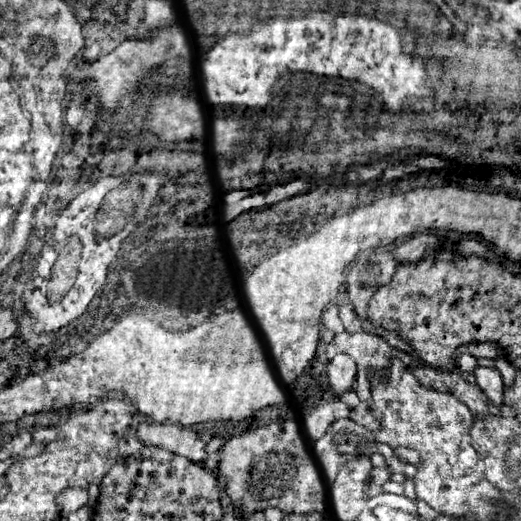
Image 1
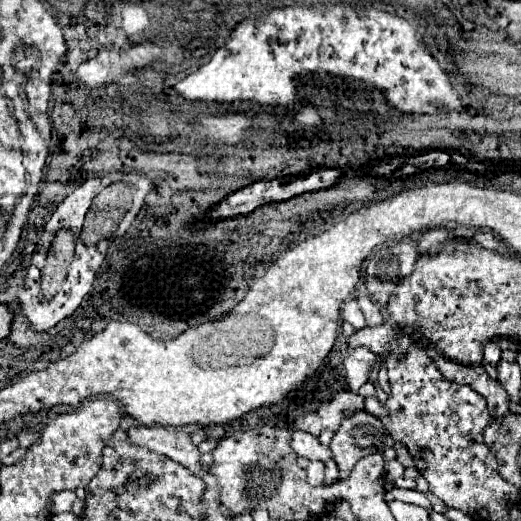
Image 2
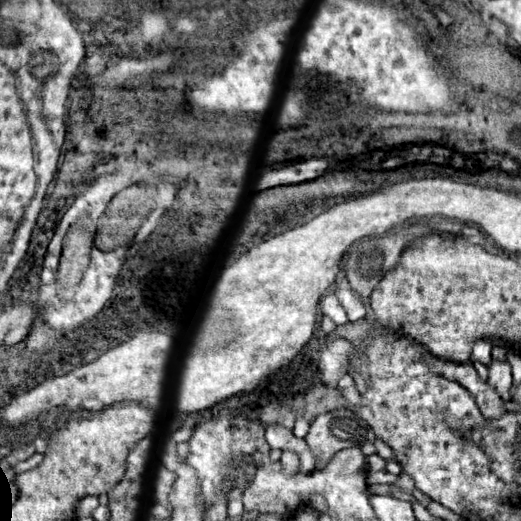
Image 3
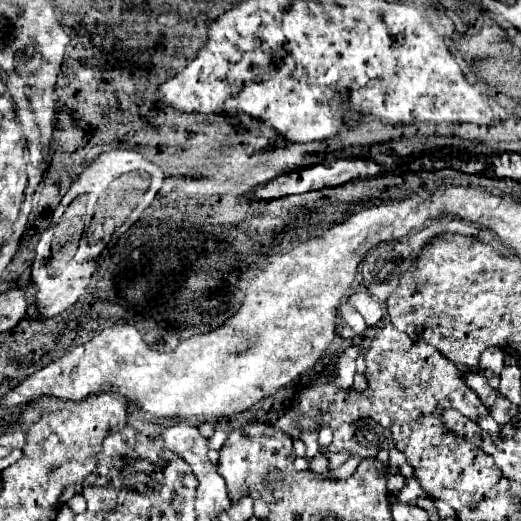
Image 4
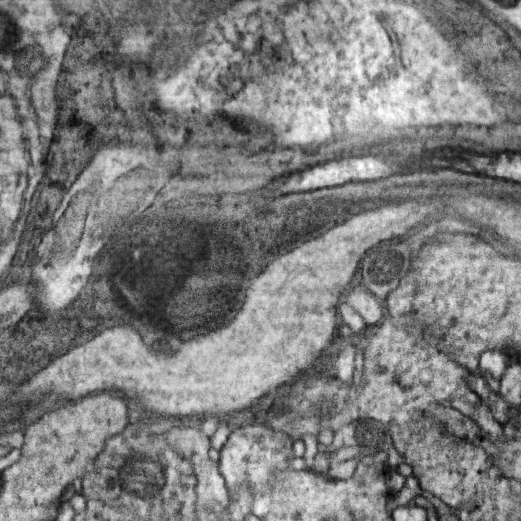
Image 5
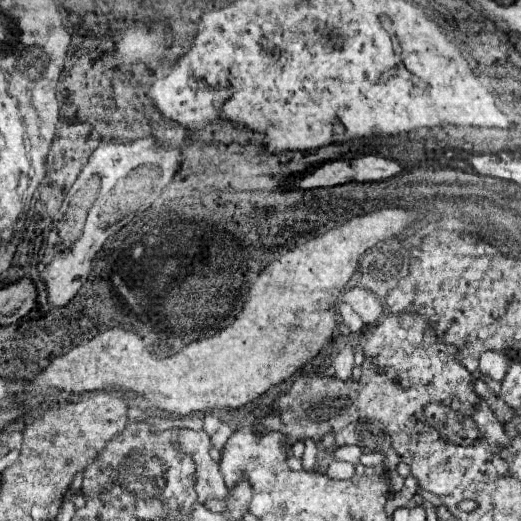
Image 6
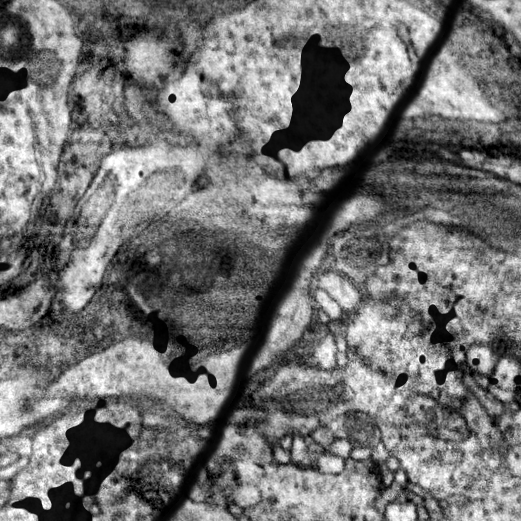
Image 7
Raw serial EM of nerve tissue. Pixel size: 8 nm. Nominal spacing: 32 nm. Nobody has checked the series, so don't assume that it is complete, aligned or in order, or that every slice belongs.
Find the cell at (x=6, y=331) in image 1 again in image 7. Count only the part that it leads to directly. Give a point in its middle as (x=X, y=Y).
(x=22, y=310)

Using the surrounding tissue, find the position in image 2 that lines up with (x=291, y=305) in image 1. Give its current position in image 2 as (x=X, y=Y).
(x=310, y=299)

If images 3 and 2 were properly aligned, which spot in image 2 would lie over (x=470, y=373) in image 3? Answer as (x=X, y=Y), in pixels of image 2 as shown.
(x=481, y=376)

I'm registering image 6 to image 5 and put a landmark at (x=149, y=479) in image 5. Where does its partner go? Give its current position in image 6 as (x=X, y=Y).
(x=149, y=479)

